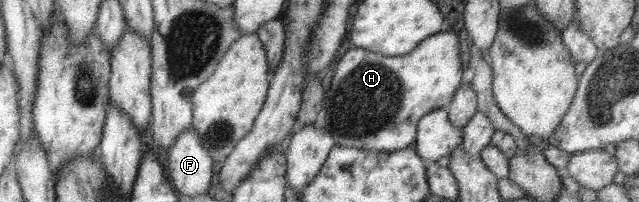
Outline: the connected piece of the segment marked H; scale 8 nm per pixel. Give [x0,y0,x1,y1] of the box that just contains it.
[321,28,463,152]

